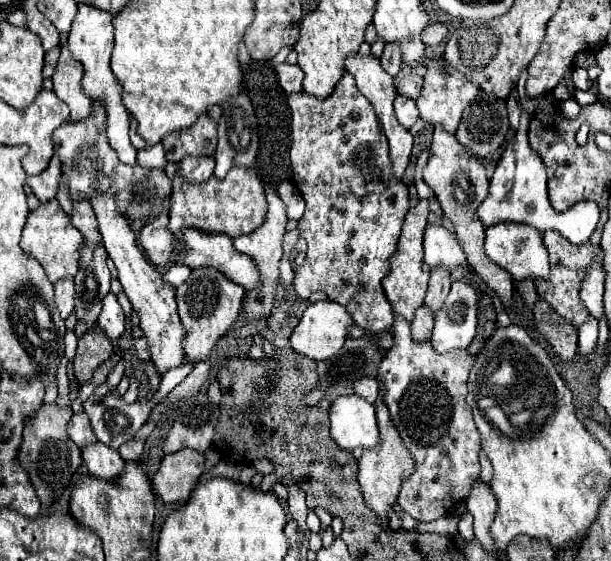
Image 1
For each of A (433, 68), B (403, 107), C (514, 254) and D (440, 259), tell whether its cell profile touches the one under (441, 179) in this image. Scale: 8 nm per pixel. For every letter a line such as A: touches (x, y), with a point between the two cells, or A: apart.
A: touches (444, 128)
B: apart
C: touches (492, 260)
D: touches (458, 240)

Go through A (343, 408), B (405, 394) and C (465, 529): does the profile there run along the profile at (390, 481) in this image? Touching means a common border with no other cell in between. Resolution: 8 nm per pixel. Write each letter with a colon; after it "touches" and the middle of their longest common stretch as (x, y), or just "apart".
A: touches (377, 428)
B: touches (401, 438)
C: apart

